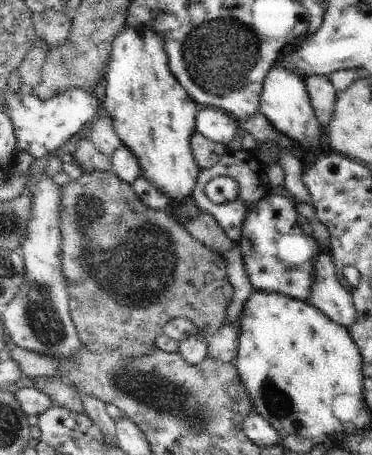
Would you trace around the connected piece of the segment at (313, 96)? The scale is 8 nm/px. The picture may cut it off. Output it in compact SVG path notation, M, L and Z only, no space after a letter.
M328 76L305 78L305 88L309 93L310 103L322 127L327 127L334 113L334 104L338 95Z

